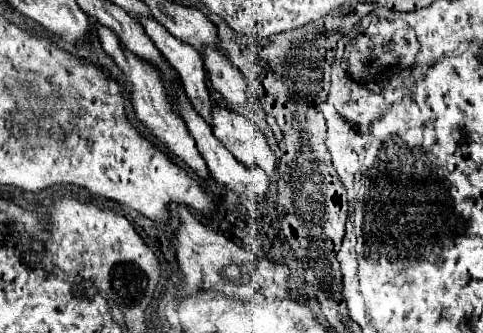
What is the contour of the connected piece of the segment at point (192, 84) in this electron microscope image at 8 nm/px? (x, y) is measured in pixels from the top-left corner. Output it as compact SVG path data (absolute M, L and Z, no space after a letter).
M146 17L146 21L142 21L142 27L146 31L146 35L154 41L154 45L158 45L160 53L164 55L164 59L168 61L168 65L172 69L176 69L176 73L180 75L180 81L184 85L186 95L190 97L194 109L210 123L210 93L206 89L206 73L204 73L204 61L200 57L200 53L186 45L184 41L178 41L174 35L170 35L166 31L166 27L162 27L158 21L154 21L152 17Z

